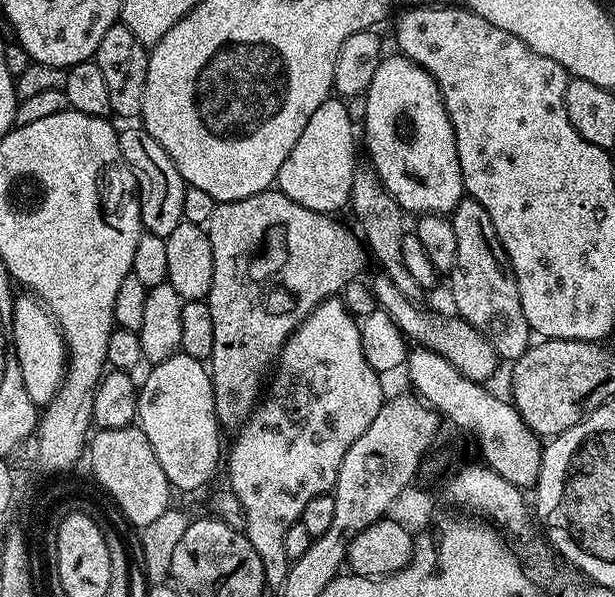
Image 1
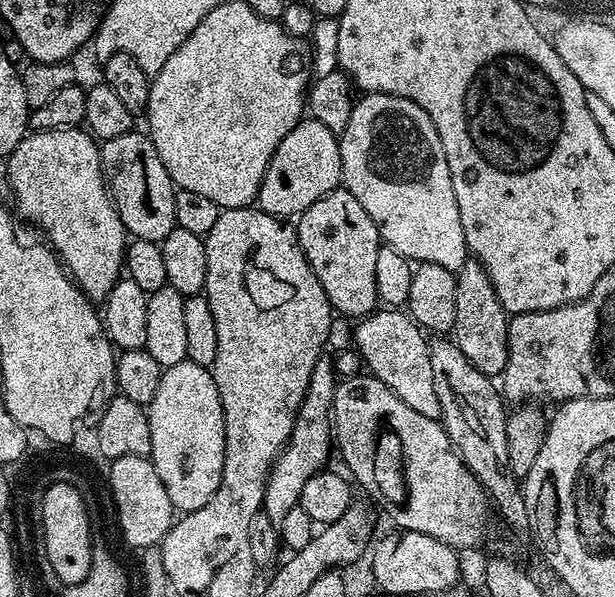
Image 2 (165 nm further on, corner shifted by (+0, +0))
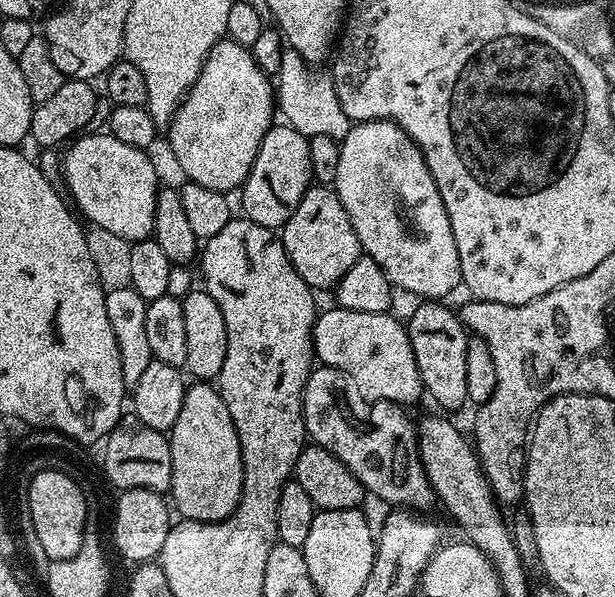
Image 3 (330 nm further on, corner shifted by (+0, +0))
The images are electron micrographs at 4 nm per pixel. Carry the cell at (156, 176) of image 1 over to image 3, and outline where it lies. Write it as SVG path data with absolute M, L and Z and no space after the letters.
M107 134L88 135L73 139L64 156L64 180L76 199L79 215L89 225L110 230L110 234L118 234L118 238L126 238L129 242L149 239L158 191L156 168L149 153L142 148L126 146L126 142L118 142L118 138Z

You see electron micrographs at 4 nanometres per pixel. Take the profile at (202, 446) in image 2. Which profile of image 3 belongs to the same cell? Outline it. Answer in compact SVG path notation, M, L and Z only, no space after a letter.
M208 382L193 385L184 393L182 411L168 441L172 459L170 500L183 519L213 524L225 520L240 501L244 485L242 450L230 410L226 410L219 391Z

